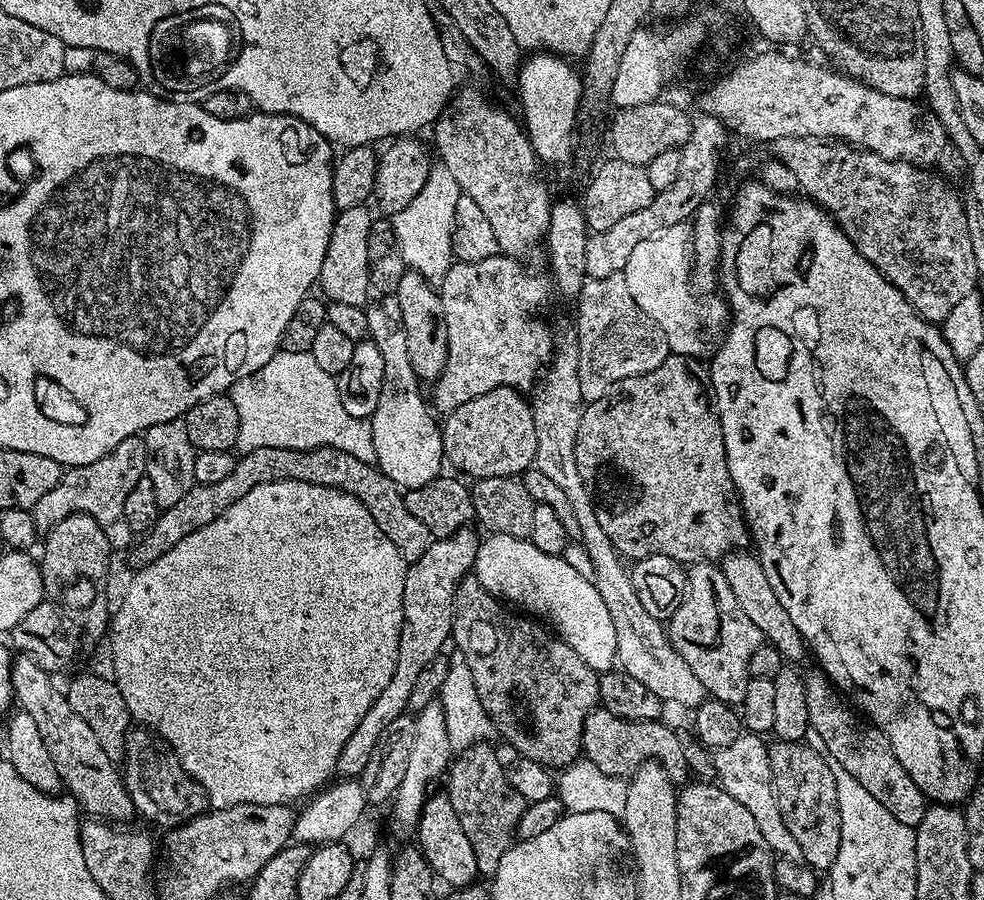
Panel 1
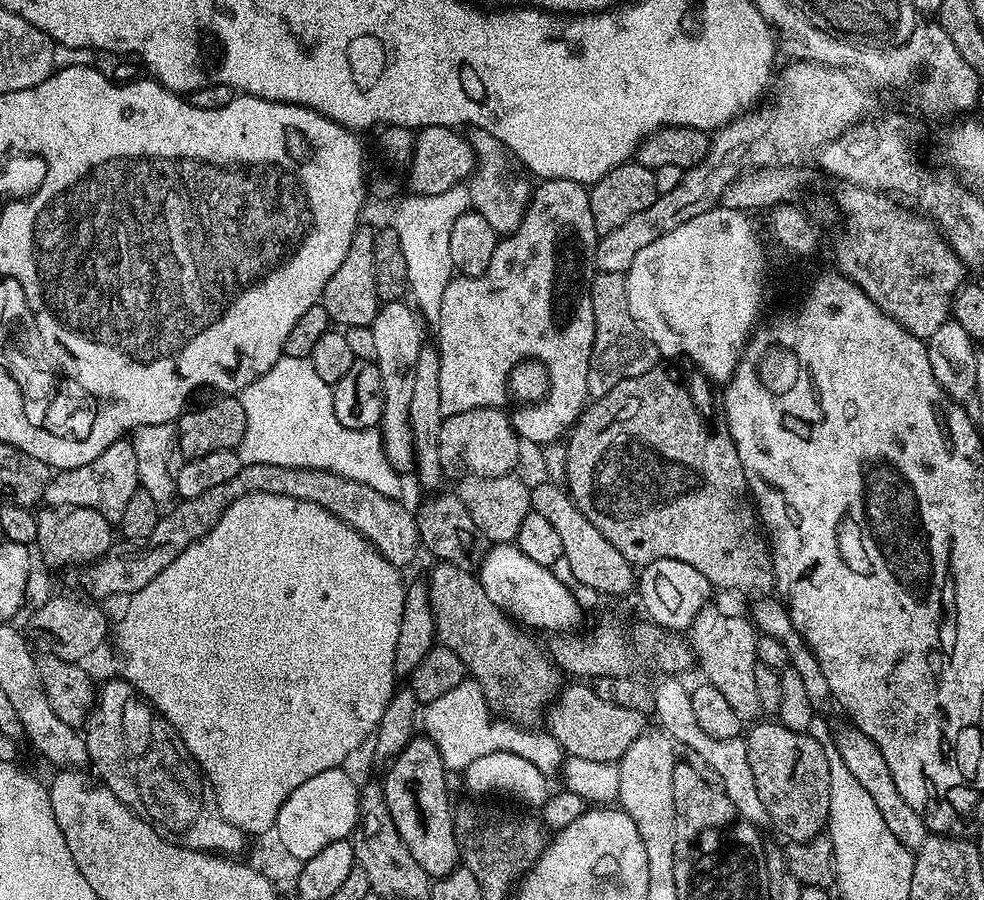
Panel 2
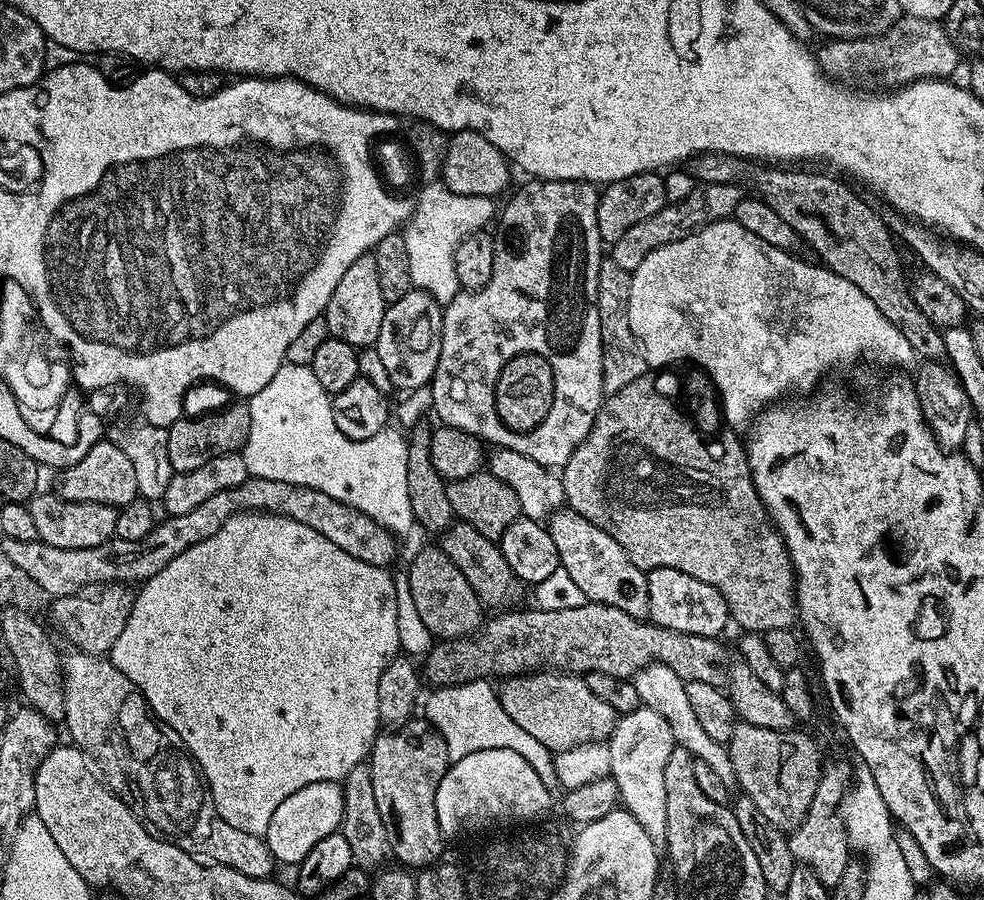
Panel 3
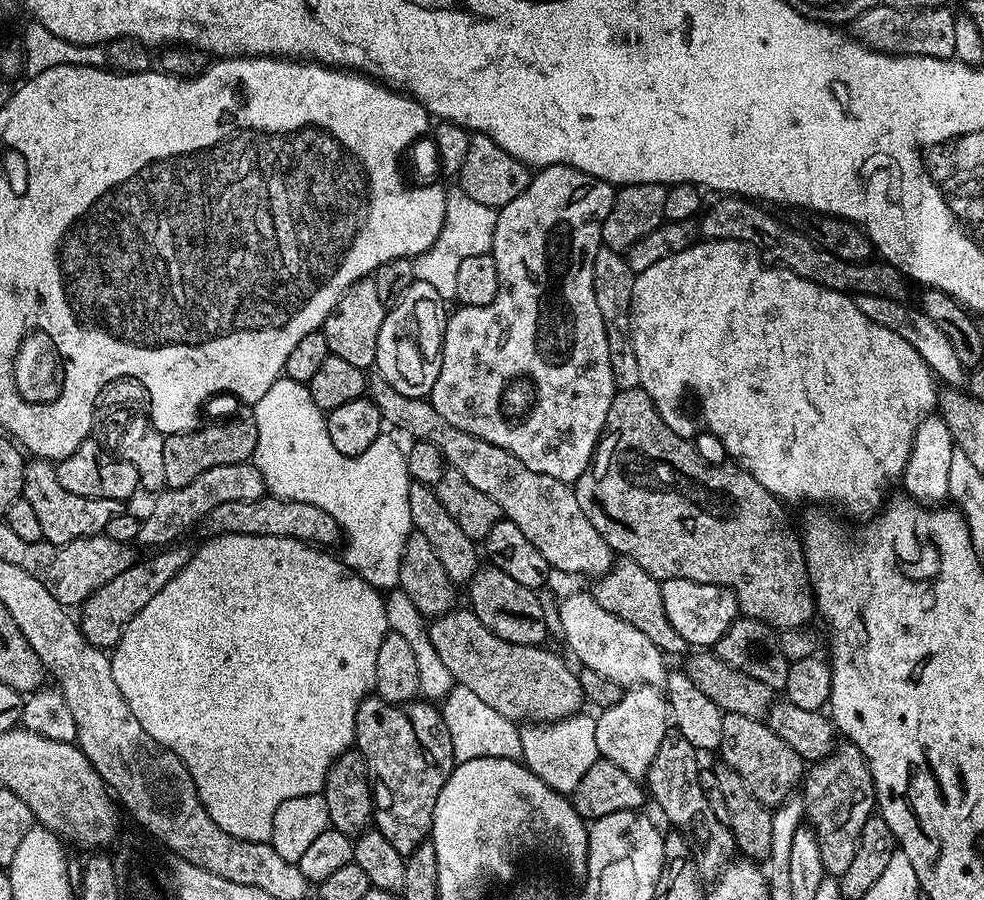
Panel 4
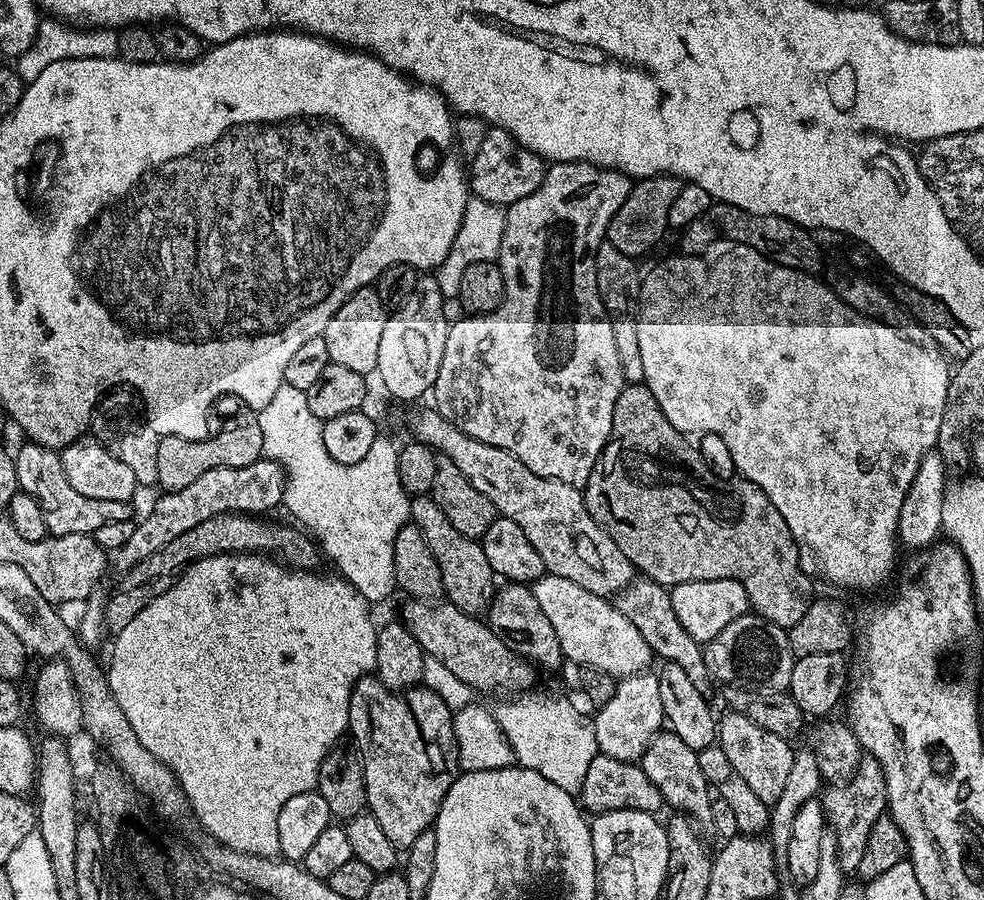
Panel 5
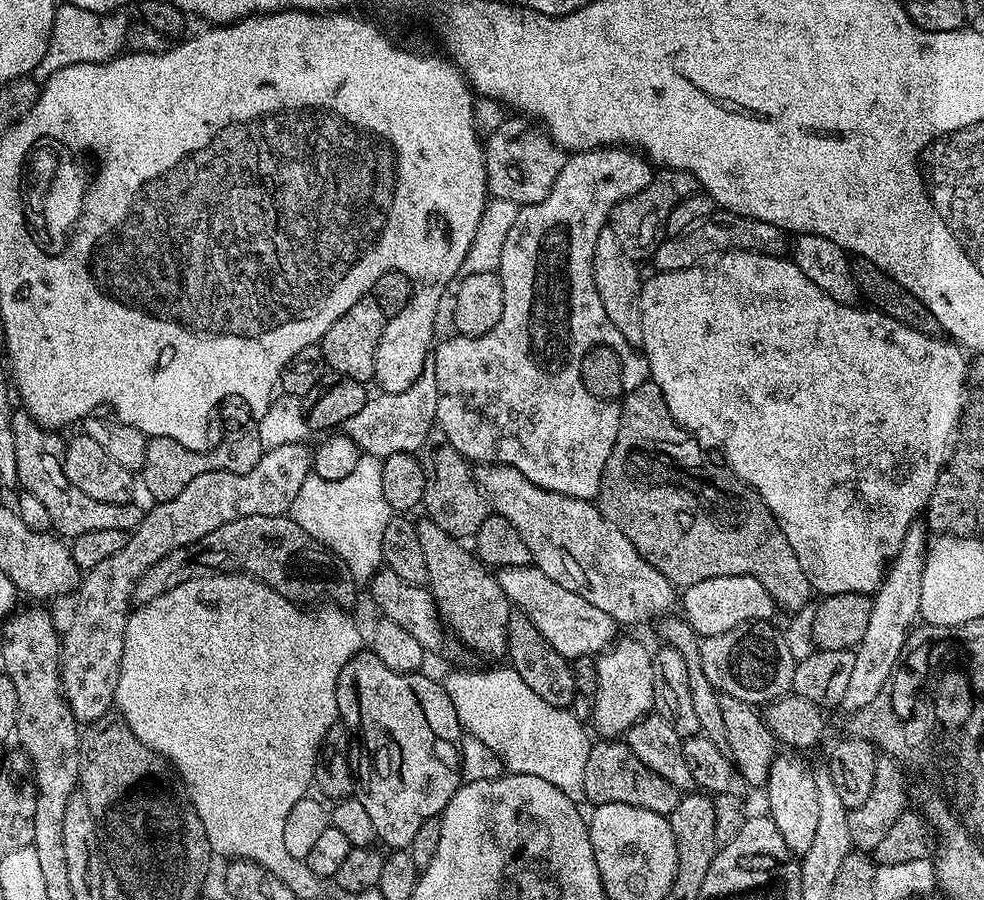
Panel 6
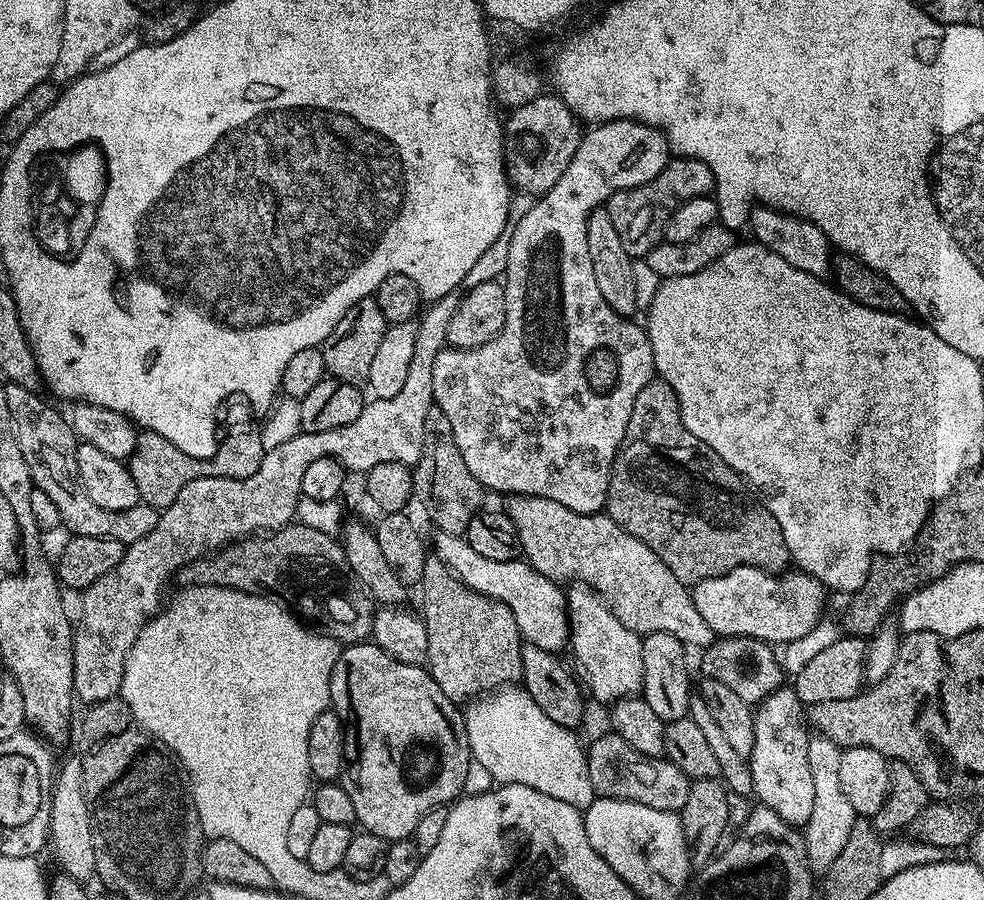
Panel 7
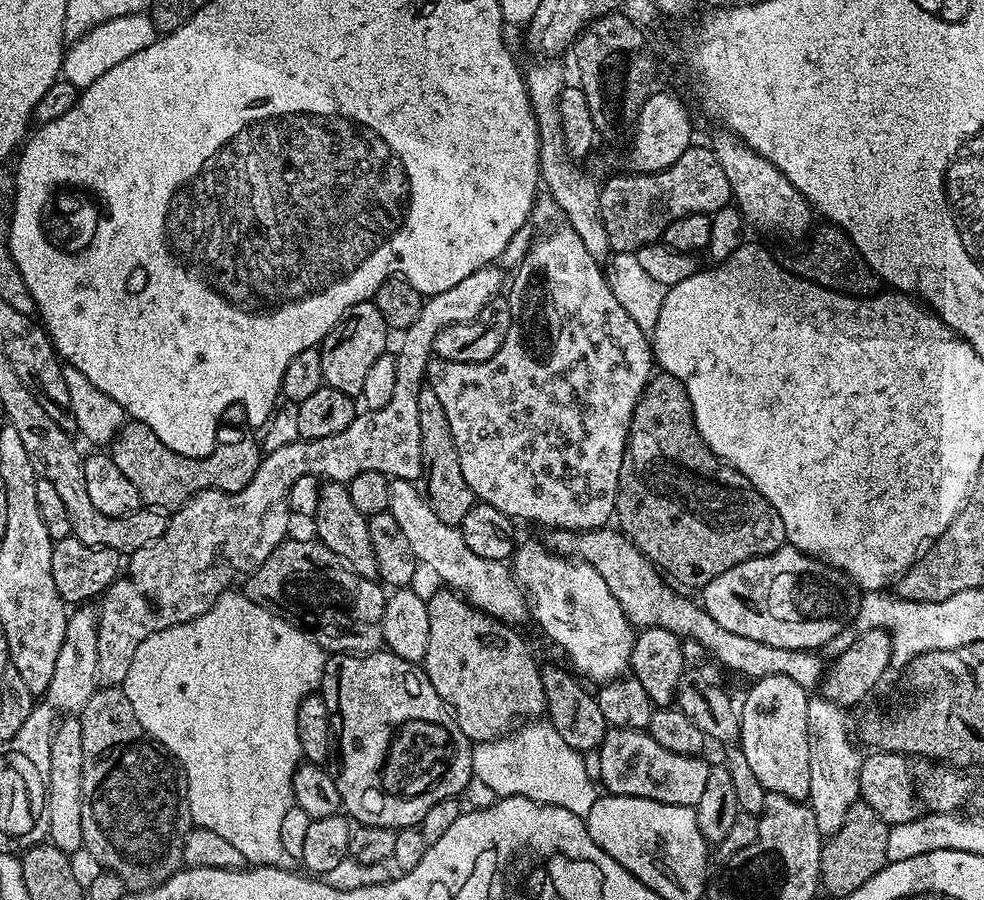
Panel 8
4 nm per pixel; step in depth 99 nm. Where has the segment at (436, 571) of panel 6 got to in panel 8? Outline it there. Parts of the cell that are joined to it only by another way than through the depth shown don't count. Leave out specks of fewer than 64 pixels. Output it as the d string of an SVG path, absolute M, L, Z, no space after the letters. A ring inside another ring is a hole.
M452 590L427 597L430 642L422 667L452 710L462 734L473 742L496 740L517 722L545 715L541 665L513 627L475 608Z

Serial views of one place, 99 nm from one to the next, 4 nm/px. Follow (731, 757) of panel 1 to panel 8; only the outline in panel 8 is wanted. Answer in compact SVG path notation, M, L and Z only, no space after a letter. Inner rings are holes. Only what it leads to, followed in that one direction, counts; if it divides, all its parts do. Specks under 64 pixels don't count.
M392 480L390 483L390 498L392 500L388 504L388 511L394 514L398 526L402 529L402 534L409 539L410 548L423 567L424 565L428 566L442 581L448 583L445 585L463 595L469 604L496 619L508 624L517 624L516 622L520 622L524 618L526 620L529 617L530 604L527 593L517 582L507 563L501 560L479 557L478 554L474 553L474 550L470 550L460 528L457 525L443 522L438 514L434 514L434 510L430 510L423 491L413 481Z

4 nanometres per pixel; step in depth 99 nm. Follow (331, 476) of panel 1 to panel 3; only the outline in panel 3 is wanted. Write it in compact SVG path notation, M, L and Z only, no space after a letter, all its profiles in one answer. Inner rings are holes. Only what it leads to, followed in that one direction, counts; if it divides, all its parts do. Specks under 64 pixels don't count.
M249 476L242 486L234 490L222 490L222 494L206 498L206 502L194 506L194 510L187 514L161 519L145 540L126 542L113 538L107 544L93 548L59 548L43 544L38 538L30 542L4 540L2 551L11 564L24 570L42 588L48 598L75 596L93 586L132 586L154 578L154 574L158 574L158 570L166 570L166 566L170 566L178 554L190 550L190 546L198 546L198 542L206 542L210 534L218 534L233 512L273 512L279 516L289 516L304 526L318 530L318 534L330 538L334 546L346 550L346 554L354 554L354 558L370 566L388 568L396 552L397 541L392 533L349 504L338 502L317 488L294 486L290 482L274 482L270 478L257 476Z

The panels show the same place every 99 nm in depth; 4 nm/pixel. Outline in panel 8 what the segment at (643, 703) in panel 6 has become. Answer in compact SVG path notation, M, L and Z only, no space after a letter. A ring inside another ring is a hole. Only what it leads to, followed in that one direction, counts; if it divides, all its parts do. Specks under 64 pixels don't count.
M528 540L517 543L510 569L527 593L531 619L536 619L541 630L572 659L571 667L585 681L618 680L629 671L634 628L594 566L585 560L557 556L547 543Z

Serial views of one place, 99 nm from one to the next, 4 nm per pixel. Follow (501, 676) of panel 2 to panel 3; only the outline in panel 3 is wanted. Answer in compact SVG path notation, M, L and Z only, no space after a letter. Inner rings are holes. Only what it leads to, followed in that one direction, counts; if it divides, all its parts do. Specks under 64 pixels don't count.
M443 547L424 548L407 565L411 593L414 594L415 608L419 617L426 622L426 627L433 637L440 640L458 639L473 635L481 627L486 616L486 609L480 603L478 594L474 594L470 582L466 582L466 574L450 562Z

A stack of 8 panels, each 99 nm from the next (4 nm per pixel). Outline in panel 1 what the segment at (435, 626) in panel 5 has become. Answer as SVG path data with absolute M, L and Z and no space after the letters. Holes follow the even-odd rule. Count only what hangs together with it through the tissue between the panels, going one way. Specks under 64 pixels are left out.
M597 706L586 718L580 747L589 762L605 774L631 778L636 775L642 762L655 762L667 772L669 780L684 782L689 779L690 771L676 733L675 727L667 728L660 720L630 721L616 717L603 706Z

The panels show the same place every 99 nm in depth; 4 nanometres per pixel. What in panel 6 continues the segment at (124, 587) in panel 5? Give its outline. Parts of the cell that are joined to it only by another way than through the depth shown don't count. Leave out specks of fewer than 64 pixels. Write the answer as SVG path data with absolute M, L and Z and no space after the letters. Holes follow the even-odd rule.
M254 514L238 518L234 522L226 522L218 526L218 530L210 530L206 538L178 550L170 550L166 558L158 558L158 562L154 562L154 566L150 566L150 570L146 570L146 574L142 574L142 578L136 583L132 599L137 605L154 602L158 594L174 590L174 586L186 582L204 569L212 572L242 572L246 576L253 576L255 580L278 590L278 594L301 606L312 606L317 602L349 606L348 604L355 602L358 588L357 581L348 573L344 561L323 548L317 540L310 538L310 534L306 534L306 530L302 530L302 526L298 526L291 515Z

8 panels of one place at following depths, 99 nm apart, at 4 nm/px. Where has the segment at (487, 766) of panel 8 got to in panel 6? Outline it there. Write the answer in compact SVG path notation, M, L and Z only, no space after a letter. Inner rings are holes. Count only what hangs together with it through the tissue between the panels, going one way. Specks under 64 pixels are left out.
M511 666L488 672L452 672L446 678L443 677L442 683L447 697L454 705L461 727L495 753L507 771L534 774L552 786L557 786L577 804L584 800L586 761L592 740L588 738L581 722L571 713L571 709L551 706L543 701Z

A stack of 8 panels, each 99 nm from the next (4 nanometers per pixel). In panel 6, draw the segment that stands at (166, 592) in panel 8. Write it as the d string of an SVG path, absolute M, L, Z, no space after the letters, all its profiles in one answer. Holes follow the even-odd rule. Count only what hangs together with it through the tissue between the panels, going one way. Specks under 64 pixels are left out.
M432 367L424 368L420 377L406 390L381 391L379 395L368 399L366 406L362 406L362 410L358 410L354 418L346 421L343 431L351 436L361 453L368 458L383 458L403 452L419 453L422 442L426 442L436 424L438 386ZM287 444L277 448L269 448L263 458L246 474L234 474L233 472L207 472L202 478L194 478L178 498L170 498L153 503L145 511L142 522L130 533L126 546L118 550L111 558L98 562L98 566L87 569L83 573L78 591L75 593L76 609L72 612L72 621L68 629L63 629L60 641L60 681L64 687L64 697L68 699L70 710L74 714L77 724L87 726L102 718L107 712L113 711L116 703L116 691L118 690L118 674L122 666L122 650L124 649L124 635L128 618L134 608L132 591L136 589L136 583L158 558L166 558L170 550L178 550L187 544L198 542L210 534L210 530L218 530L226 522L234 522L238 518L246 518L254 514L263 516L282 516L291 509L294 498L302 490L302 482L310 474L313 453L308 452L309 445Z

